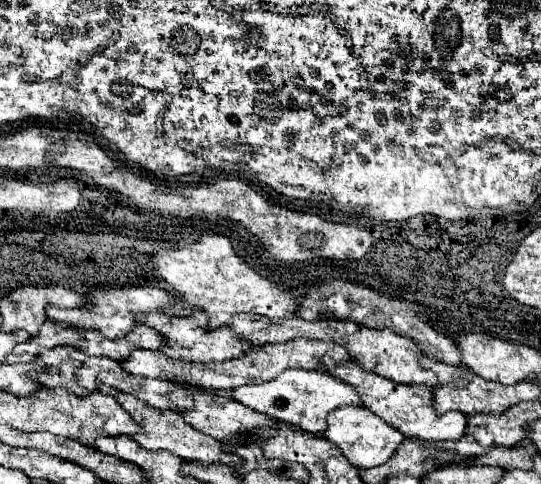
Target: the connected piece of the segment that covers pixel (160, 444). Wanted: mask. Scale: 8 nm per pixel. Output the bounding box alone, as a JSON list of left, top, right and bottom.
[98,384,242,466]

